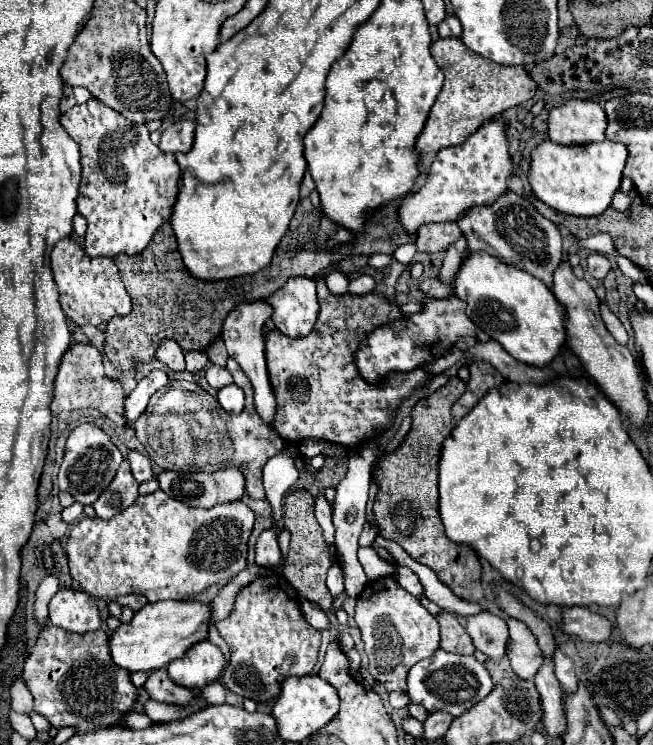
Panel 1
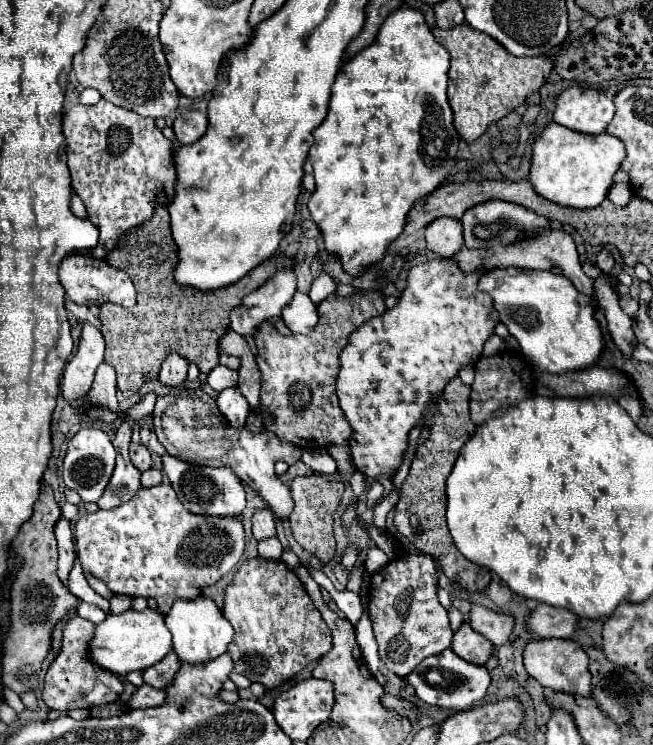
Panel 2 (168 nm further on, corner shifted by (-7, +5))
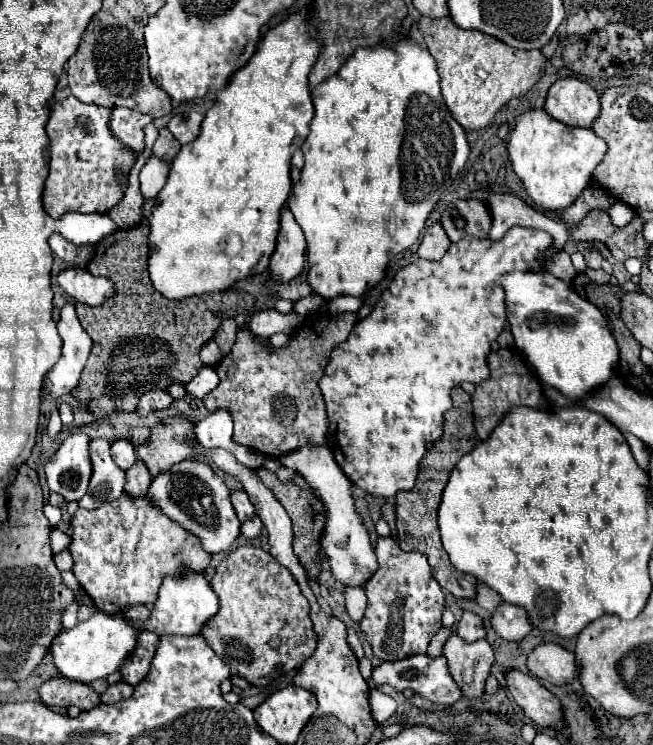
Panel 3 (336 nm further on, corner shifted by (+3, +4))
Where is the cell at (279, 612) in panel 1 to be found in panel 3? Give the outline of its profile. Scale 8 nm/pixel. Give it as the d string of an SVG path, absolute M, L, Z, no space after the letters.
M244 544L232 550L216 566L216 574L212 576L210 584L220 598L220 608L216 616L208 620L208 624L204 624L202 636L208 646L212 646L214 652L230 666L232 674L248 680L254 686L266 686L274 670L290 672L294 668L300 668L300 664L316 650L316 634L310 622L308 600L302 596L290 572L284 566L276 564L276 560L272 560L272 556L262 548Z

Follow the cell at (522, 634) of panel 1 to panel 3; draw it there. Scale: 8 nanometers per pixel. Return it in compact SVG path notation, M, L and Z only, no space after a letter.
M544 642L532 650L528 656L528 668L534 676L540 676L556 686L568 684L576 676L574 654L554 642Z

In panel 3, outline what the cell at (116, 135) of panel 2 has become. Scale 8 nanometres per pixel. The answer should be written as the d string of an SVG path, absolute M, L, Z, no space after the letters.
M114 108L110 128L128 148L134 148L136 152L144 150L144 132L142 128L152 122L148 114L130 110L130 108Z

